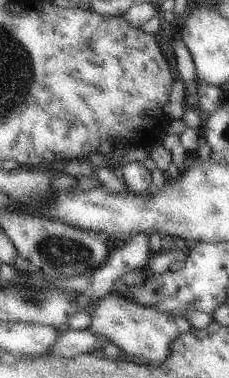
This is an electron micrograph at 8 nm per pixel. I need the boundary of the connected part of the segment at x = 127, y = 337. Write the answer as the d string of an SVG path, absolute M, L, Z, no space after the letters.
M123 286L115 287L108 294L97 300L91 310L91 324L87 330L117 345L129 356L144 356L151 362L163 362L170 344L183 333L188 333L192 325L186 317L159 312L139 304L128 295Z

